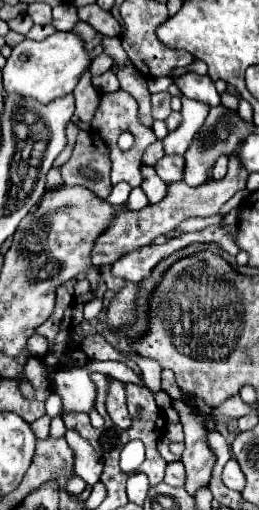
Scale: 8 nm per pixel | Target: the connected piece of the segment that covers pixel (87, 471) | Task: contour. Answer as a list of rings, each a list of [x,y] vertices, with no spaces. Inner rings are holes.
[[[67,430],[65,440],[69,444],[69,448],[75,454],[75,462],[73,462],[73,472],[75,476],[83,478],[87,486],[93,486],[99,482],[101,478],[101,470],[103,470],[103,462],[101,456],[89,446],[89,442],[85,438],[81,438],[77,432]]]

